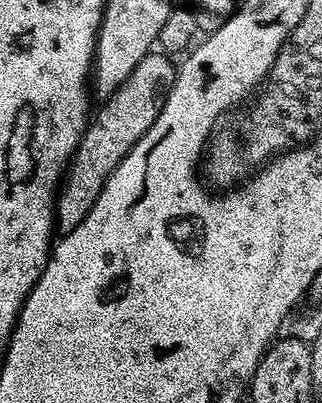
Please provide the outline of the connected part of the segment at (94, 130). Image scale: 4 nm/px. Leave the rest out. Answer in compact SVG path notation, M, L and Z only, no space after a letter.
M161 52L146 54L132 70L132 76L128 76L128 80L103 101L106 103L99 110L97 107L93 111L54 204L54 225L59 235L72 232L72 228L76 228L80 220L92 212L92 204L96 204L108 176L160 116L177 75L178 66L171 55Z

